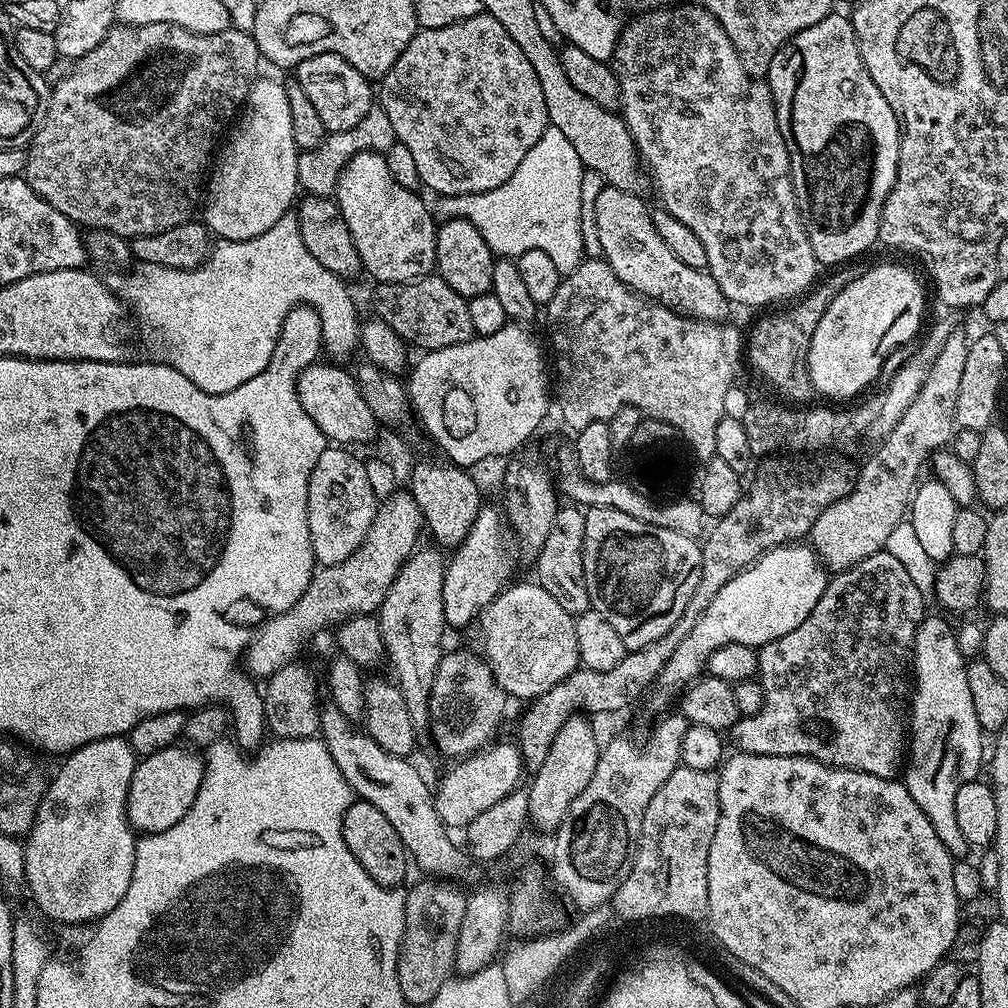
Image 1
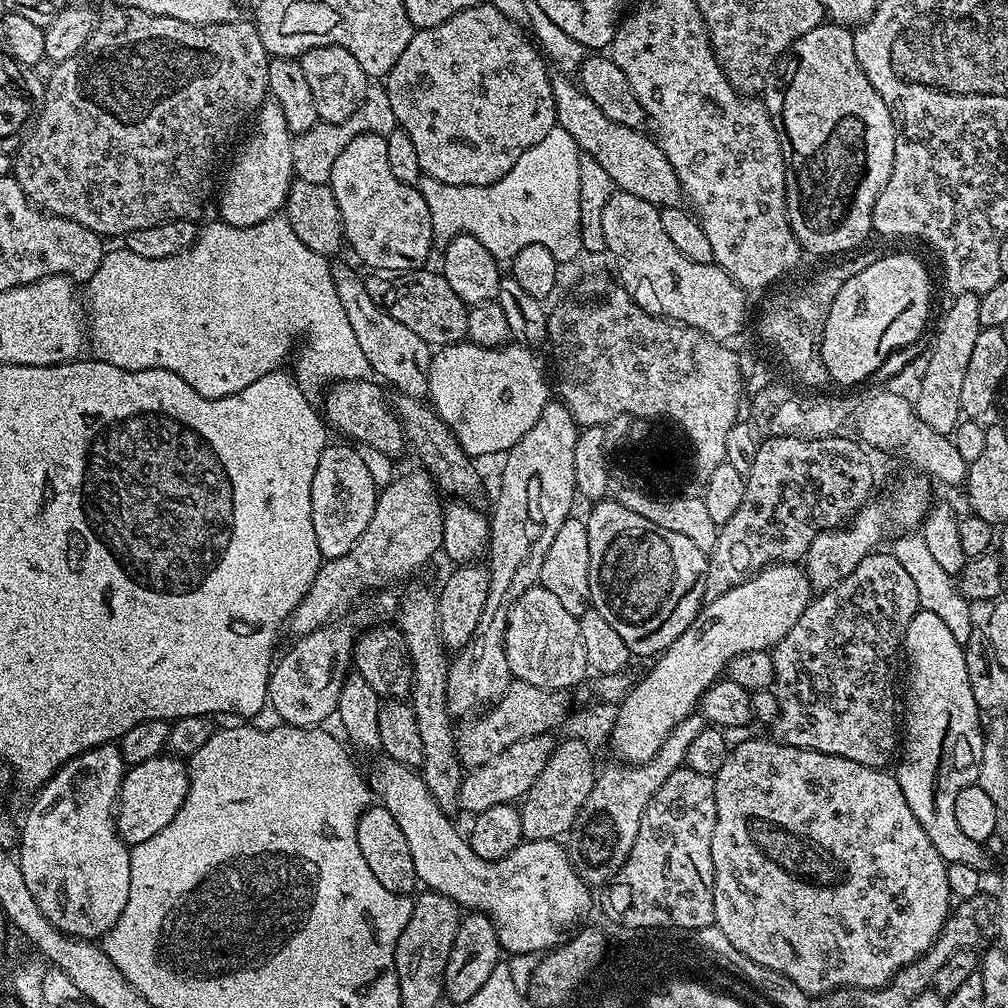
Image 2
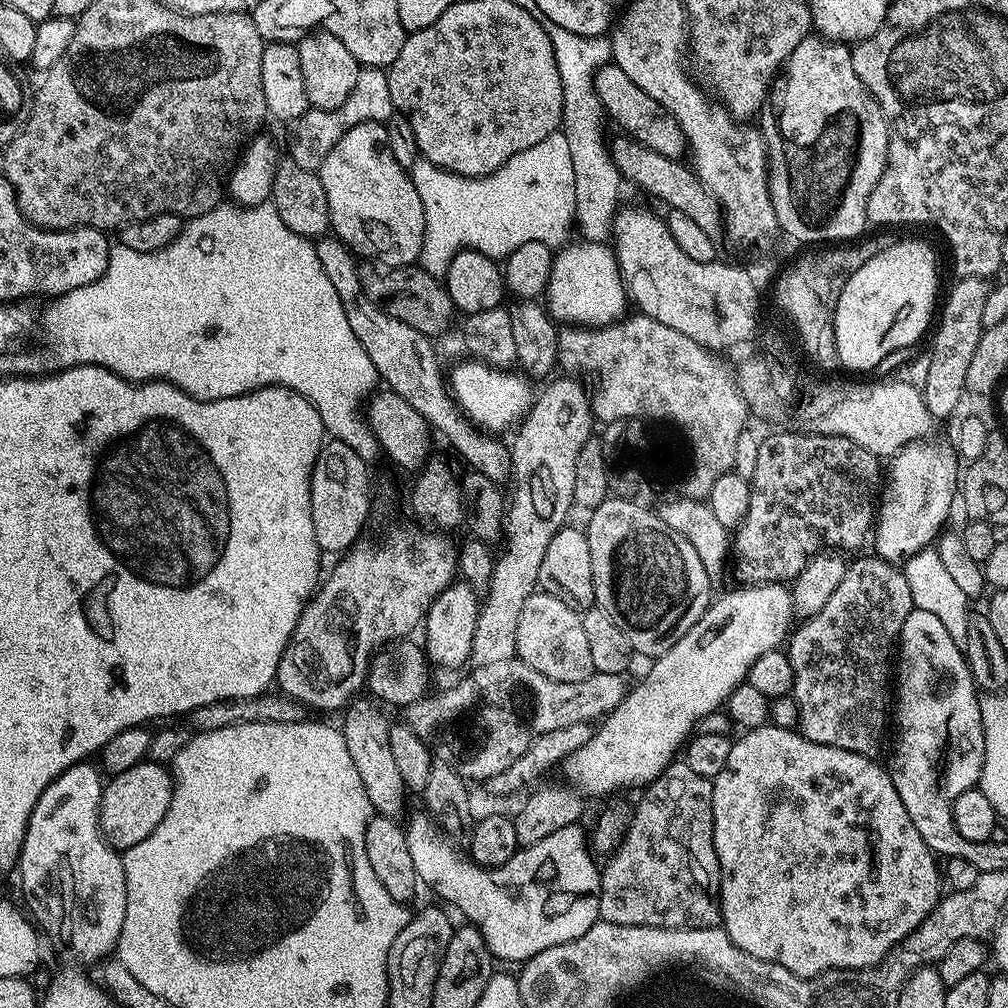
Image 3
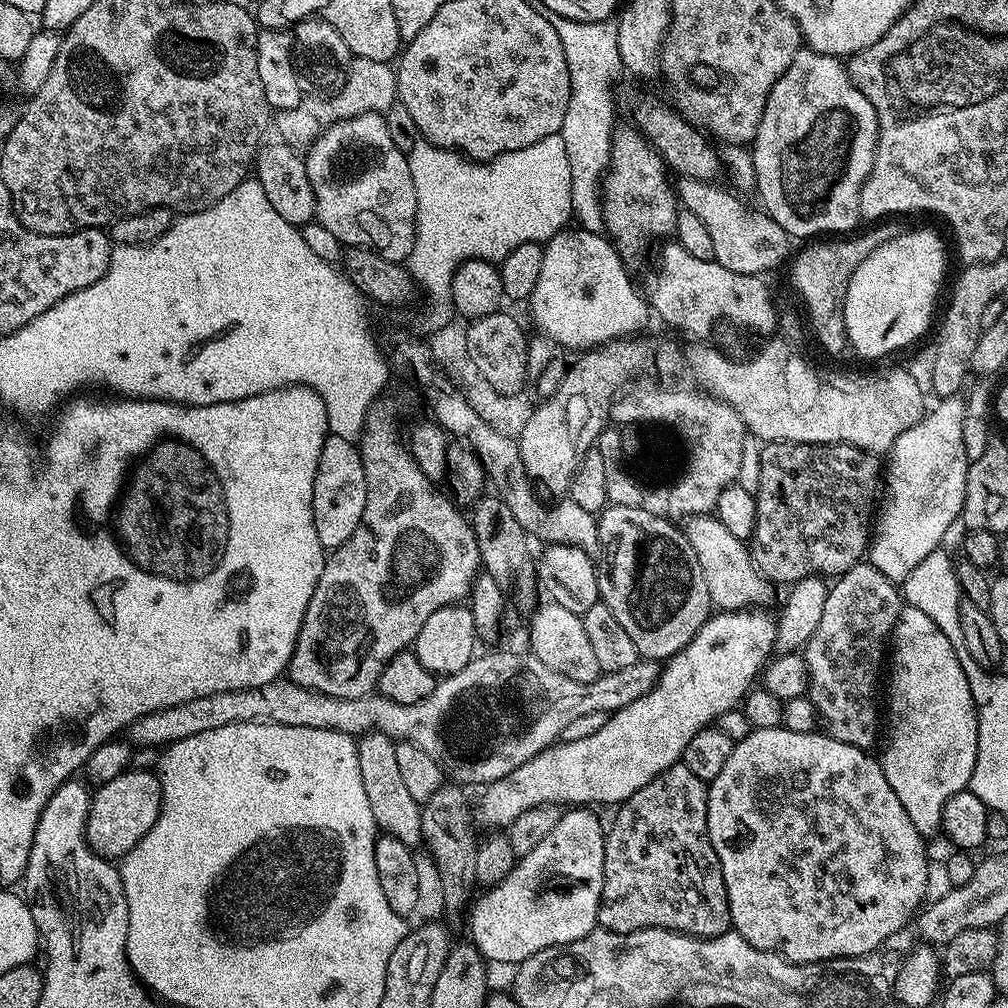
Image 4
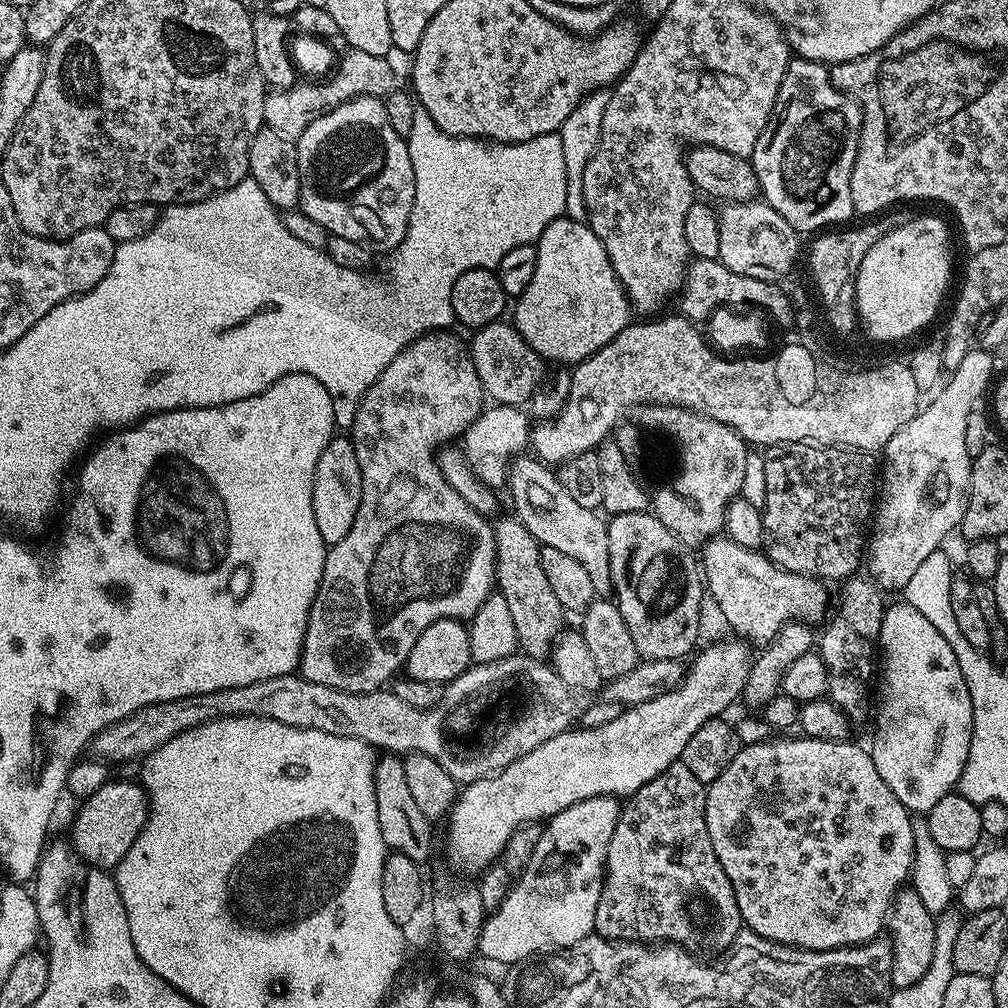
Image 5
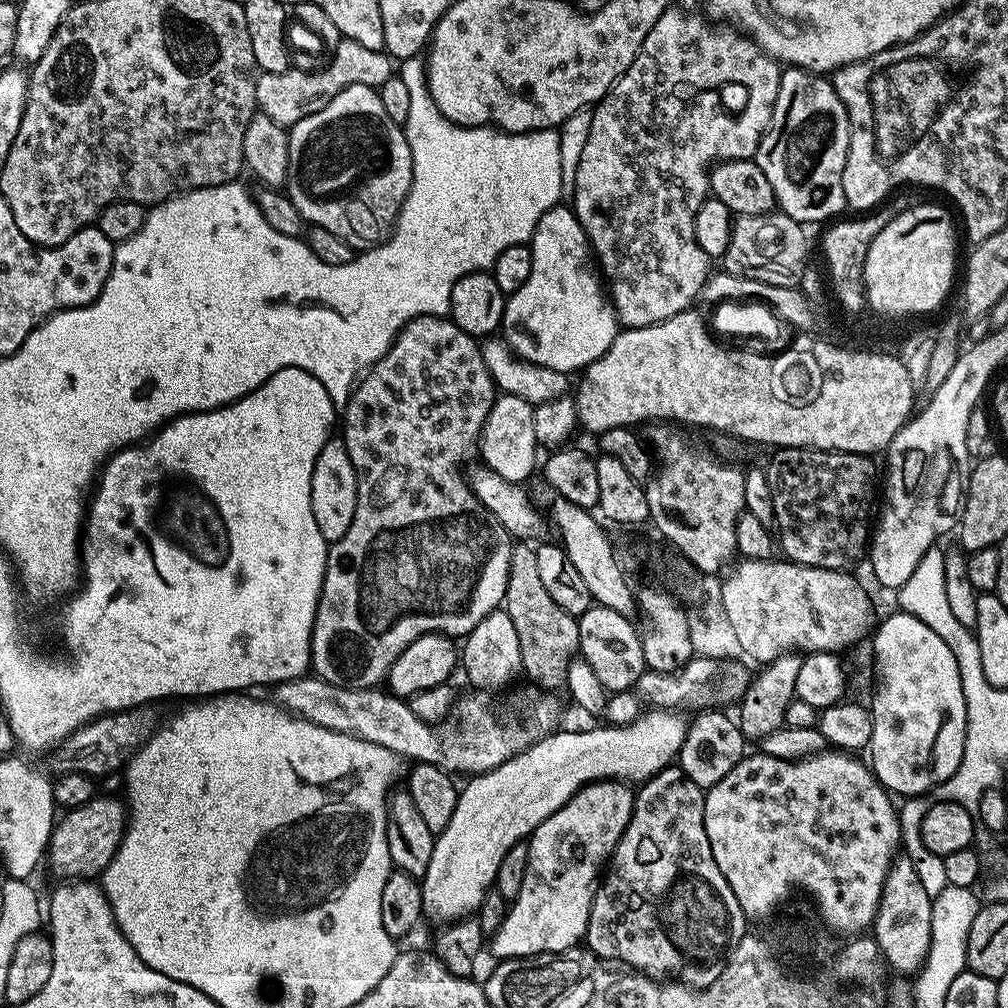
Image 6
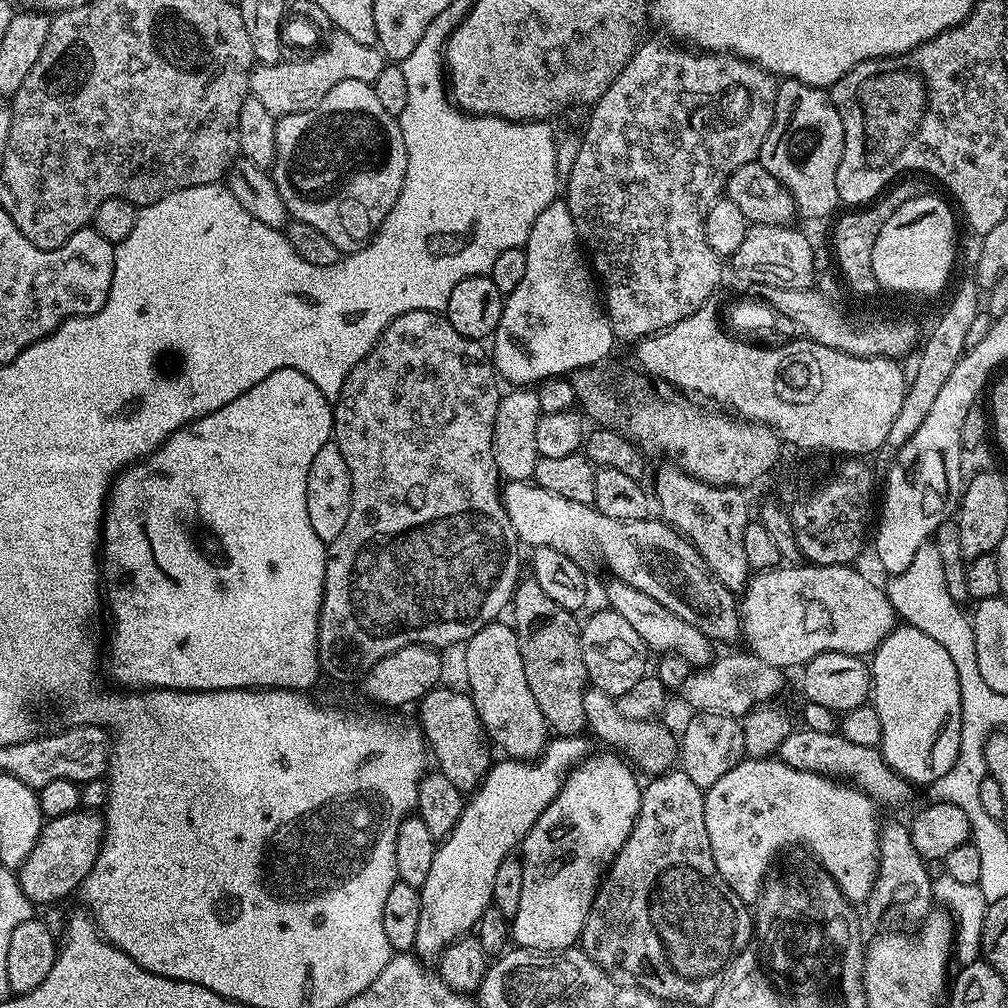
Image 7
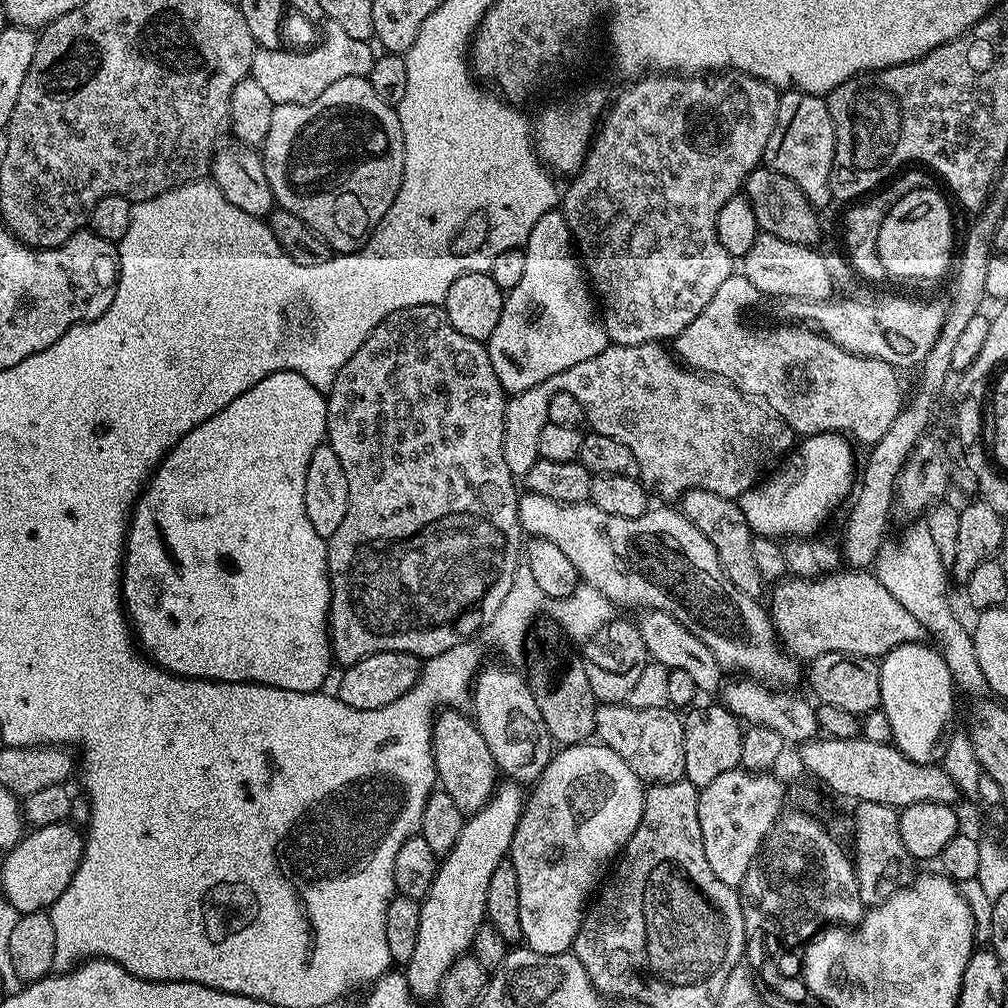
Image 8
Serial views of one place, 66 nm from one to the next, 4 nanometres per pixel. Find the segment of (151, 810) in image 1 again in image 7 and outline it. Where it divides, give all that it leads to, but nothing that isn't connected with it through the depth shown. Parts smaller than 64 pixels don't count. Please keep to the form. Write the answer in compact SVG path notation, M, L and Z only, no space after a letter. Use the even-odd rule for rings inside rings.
M77 810L62 814L62 818L45 819L34 842L34 850L18 869L22 894L33 905L52 904L79 889L90 874L104 841L104 818L99 811Z

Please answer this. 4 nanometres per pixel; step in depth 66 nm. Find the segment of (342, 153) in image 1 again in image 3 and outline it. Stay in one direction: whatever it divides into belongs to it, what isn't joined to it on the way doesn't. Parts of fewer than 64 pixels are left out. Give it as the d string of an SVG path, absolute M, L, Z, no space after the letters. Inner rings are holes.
M361 67L358 74L356 89L346 98L342 106L334 110L322 110L321 108L309 107L302 118L298 118L291 125L292 133L288 136L287 155L295 164L302 166L302 170L316 172L322 166L326 154L338 146L338 138L346 134L346 130L354 130L362 122L374 122L375 124L384 124L394 115L392 99L390 98L390 82L388 74L382 68Z

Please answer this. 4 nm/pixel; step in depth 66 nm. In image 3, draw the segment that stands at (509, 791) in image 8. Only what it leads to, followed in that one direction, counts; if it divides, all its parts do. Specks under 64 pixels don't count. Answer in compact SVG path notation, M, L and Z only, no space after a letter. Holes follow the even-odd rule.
M784 584L736 587L740 588L725 596L717 595L702 618L698 618L698 622L694 622L694 626L690 626L690 630L686 630L686 634L682 634L682 638L670 646L670 650L649 663L652 665L641 678L640 684L633 683L626 698L622 698L622 702L618 702L618 706L603 717L599 725L601 728L593 731L590 742L586 742L582 750L574 750L574 754L562 761L563 779L569 785L591 797L608 796L619 788L632 788L635 784L651 784L673 763L678 751L693 735L697 722L706 718L706 714L719 712L727 705L730 694L747 681L750 666L754 666L756 659L767 652L777 651L787 641L794 621L791 591Z

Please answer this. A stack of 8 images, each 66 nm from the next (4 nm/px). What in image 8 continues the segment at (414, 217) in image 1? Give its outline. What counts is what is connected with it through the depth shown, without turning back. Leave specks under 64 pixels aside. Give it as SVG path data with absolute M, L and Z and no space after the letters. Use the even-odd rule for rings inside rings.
M351 76L342 78L342 82L334 82L327 90L322 90L318 98L309 104L278 104L273 107L270 114L270 134L266 134L262 145L262 159L266 170L266 182L270 182L273 201L279 207L285 208L290 214L294 214L313 232L320 235L333 253L357 252L363 248L366 241L372 237L372 231L386 218L386 210L394 202L398 190L402 186L402 170L404 169L404 139L402 138L402 122L399 111L393 105L382 102L378 94L374 94L374 86L363 76Z

